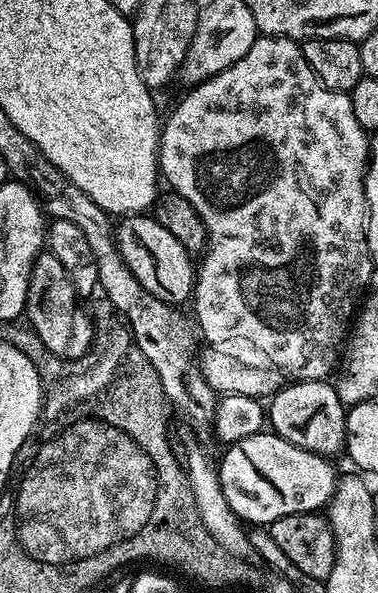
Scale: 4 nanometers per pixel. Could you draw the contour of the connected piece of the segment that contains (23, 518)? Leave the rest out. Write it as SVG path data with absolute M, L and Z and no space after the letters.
M84 418L81 426L68 430L60 441L41 443L36 459L29 464L16 490L16 533L24 538L24 546L28 546L36 558L48 558L48 562L90 554L108 542L132 534L148 517L153 471L147 452L130 435L110 423Z

